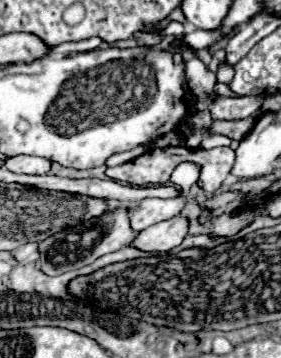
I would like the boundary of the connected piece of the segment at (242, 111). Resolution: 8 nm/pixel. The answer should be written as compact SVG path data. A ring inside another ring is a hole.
M233 96L233 98L219 98L211 104L211 118L213 120L241 120L263 106L263 96Z

